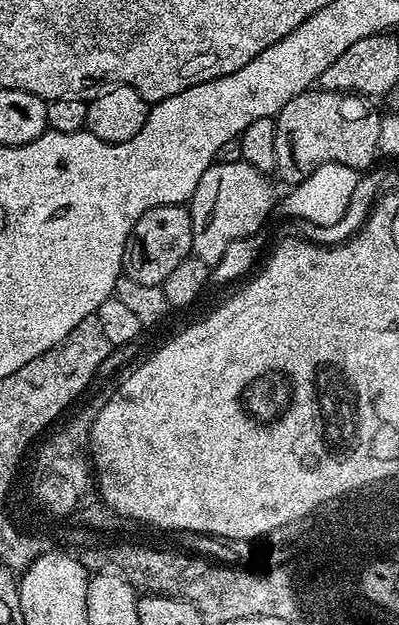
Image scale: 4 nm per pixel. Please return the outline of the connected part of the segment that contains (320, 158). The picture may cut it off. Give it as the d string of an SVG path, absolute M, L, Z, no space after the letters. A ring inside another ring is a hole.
M311 89L292 97L274 119L276 175L295 185L325 163L364 169L379 158L377 141L383 116L369 107L363 96L345 91Z

